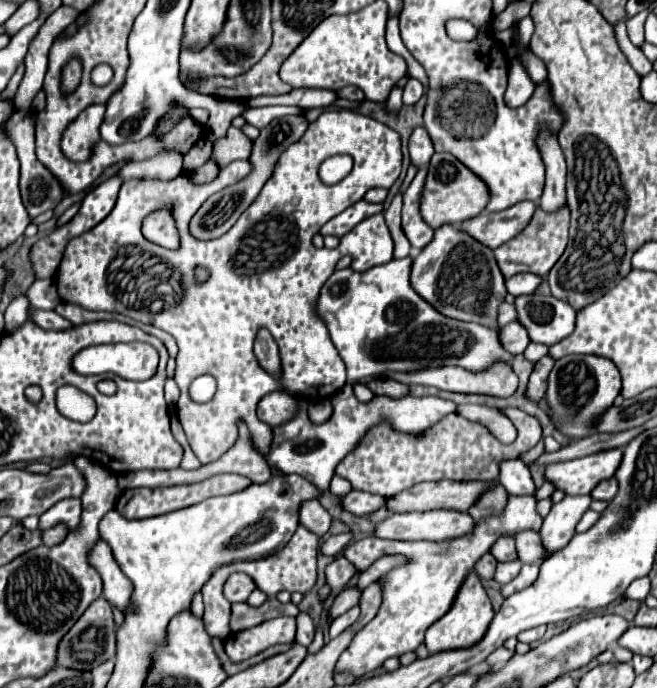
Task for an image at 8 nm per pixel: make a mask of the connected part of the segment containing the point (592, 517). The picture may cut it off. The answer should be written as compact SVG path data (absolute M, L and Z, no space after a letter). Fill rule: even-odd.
M587 510L585 514L583 514L583 518L579 520L579 524L577 524L577 532L587 532L591 526L595 526L595 522L599 520L599 512L593 512L593 510Z

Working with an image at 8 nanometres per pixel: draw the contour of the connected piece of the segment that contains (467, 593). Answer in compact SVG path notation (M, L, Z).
M471 572L465 580L463 586L459 588L453 606L447 610L445 616L441 616L435 624L431 624L425 632L425 646L429 650L429 654L441 652L441 650L453 650L453 648L465 648L465 646L473 646L475 642L479 642L491 622L491 618L495 616L491 600L479 580L479 576L475 572Z

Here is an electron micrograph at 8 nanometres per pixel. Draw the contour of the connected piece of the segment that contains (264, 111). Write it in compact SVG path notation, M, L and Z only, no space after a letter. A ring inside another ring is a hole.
M267 106L259 107L257 109L251 108L243 112L243 117L248 124L251 124L258 129L268 126L271 120L275 118L282 118L286 115L301 115L302 109L294 106Z

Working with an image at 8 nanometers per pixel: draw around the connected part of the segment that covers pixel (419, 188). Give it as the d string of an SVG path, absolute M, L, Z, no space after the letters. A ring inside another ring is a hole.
M421 168L415 174L413 182L409 184L407 192L403 194L403 232L407 234L415 252L423 250L433 238L433 228L427 226L419 214L419 202L423 196L425 176L427 176L427 168Z

